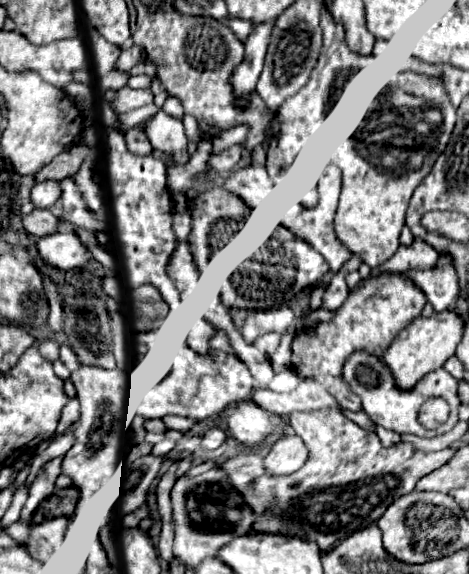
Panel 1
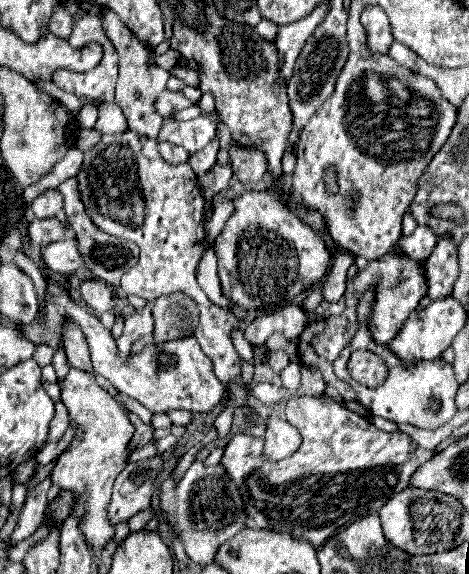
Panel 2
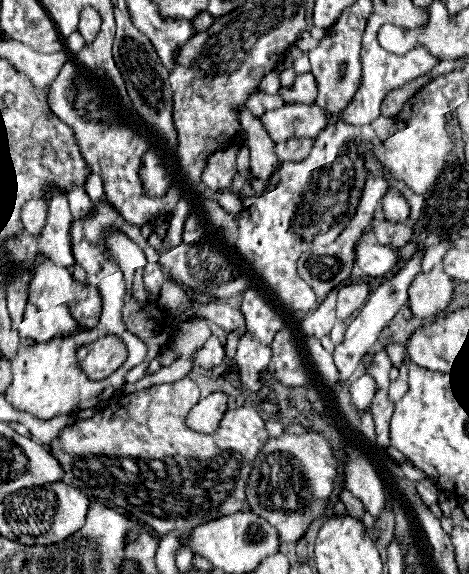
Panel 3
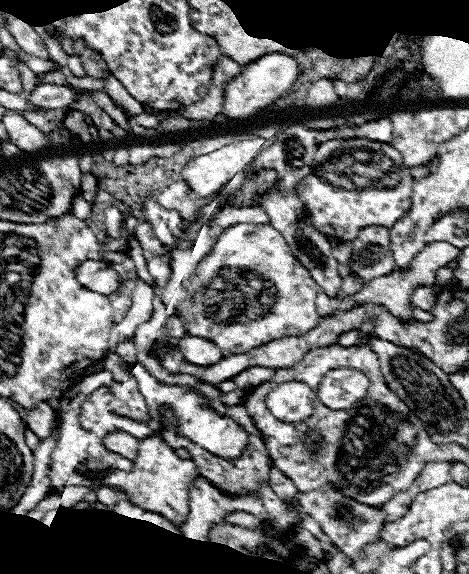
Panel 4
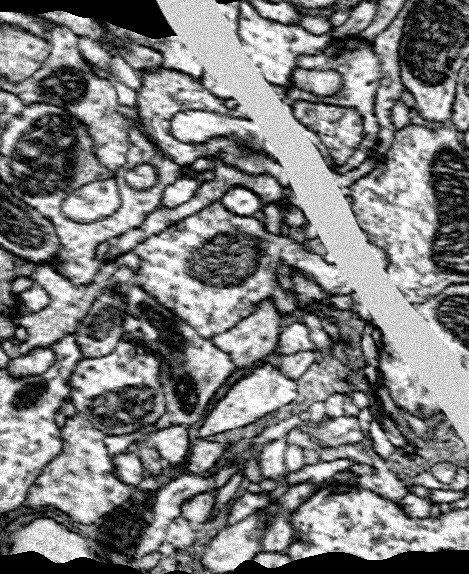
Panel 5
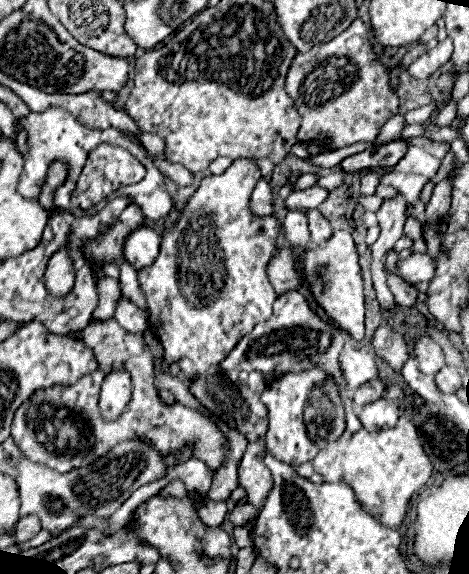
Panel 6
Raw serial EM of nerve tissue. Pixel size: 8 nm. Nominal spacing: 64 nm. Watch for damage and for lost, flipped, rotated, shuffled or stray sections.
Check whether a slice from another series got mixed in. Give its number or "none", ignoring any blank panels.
none

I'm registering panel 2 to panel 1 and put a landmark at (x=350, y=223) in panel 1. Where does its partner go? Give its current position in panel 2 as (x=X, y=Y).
(x=351, y=215)

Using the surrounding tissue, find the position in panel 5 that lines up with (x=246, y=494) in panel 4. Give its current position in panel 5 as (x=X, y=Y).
(x=158, y=85)

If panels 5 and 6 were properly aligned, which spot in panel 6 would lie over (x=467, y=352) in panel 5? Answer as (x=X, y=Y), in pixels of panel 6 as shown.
(x=356, y=92)

